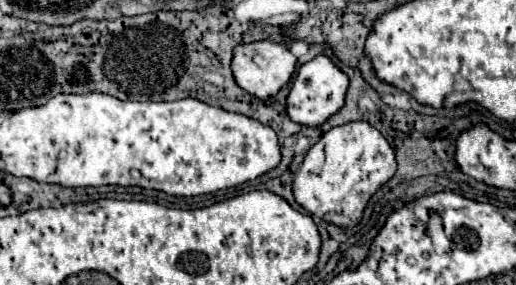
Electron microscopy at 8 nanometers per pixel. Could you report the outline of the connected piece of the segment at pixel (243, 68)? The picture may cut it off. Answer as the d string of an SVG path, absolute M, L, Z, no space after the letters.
M257 41L251 45L239 45L239 49L235 49L235 61L231 63L231 69L241 89L245 89L249 95L255 95L257 99L267 99L277 95L289 83L297 69L297 57L281 43Z

